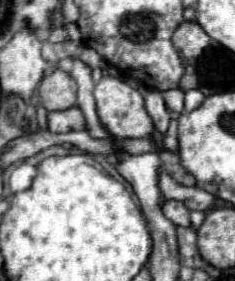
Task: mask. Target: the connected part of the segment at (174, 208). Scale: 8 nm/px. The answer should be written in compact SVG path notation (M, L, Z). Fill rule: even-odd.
M168 200L168 202L162 206L162 210L164 210L164 216L166 216L172 224L182 226L182 228L190 228L190 226L192 226L192 222L190 222L190 210L188 210L182 202L178 202L178 200Z

